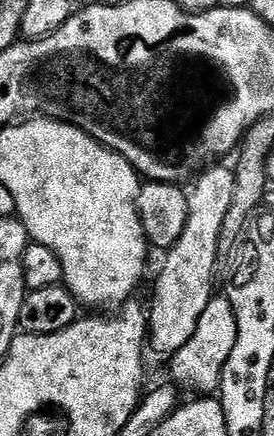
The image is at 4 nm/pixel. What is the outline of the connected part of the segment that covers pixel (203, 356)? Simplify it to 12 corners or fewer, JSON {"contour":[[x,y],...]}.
{"contour":[[214,295],[171,358],[172,380],[216,394],[235,347],[235,311]]}

